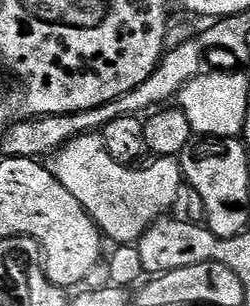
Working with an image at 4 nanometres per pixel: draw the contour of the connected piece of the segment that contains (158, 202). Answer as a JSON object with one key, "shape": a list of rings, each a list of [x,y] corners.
{"shape":[[[100,132],[84,133],[71,139],[51,157],[55,179],[79,199],[106,238],[117,245],[136,243],[155,222],[170,212],[183,189],[181,162],[175,157],[150,160],[146,169],[130,167],[111,159]]]}

